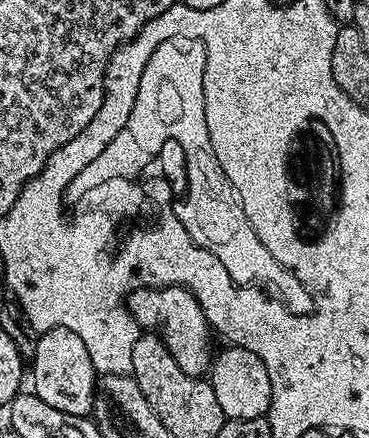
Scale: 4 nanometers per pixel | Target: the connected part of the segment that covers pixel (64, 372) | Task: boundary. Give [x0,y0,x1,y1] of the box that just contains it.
[29,328,97,418]

